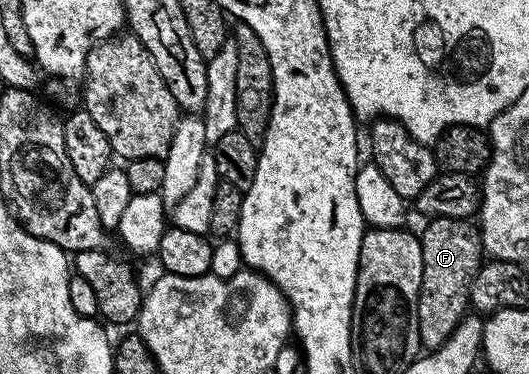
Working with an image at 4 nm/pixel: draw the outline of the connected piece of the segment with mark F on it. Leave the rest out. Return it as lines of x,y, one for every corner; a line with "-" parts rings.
435,218
428,224
430,226
419,234
423,248
423,280
417,301
417,315
419,340
426,351
432,351
447,341
470,309
469,289
483,265
483,247
478,227
472,221
464,218

